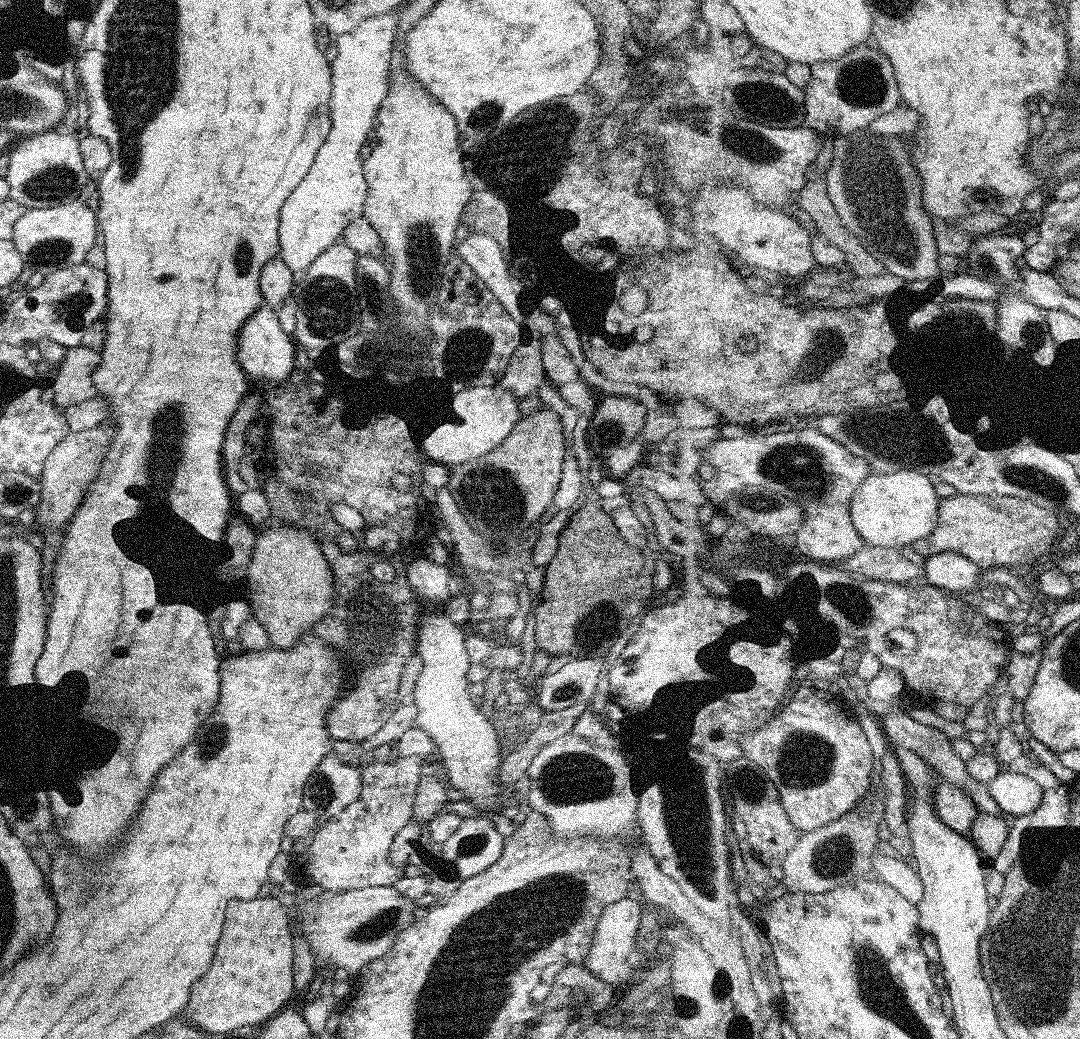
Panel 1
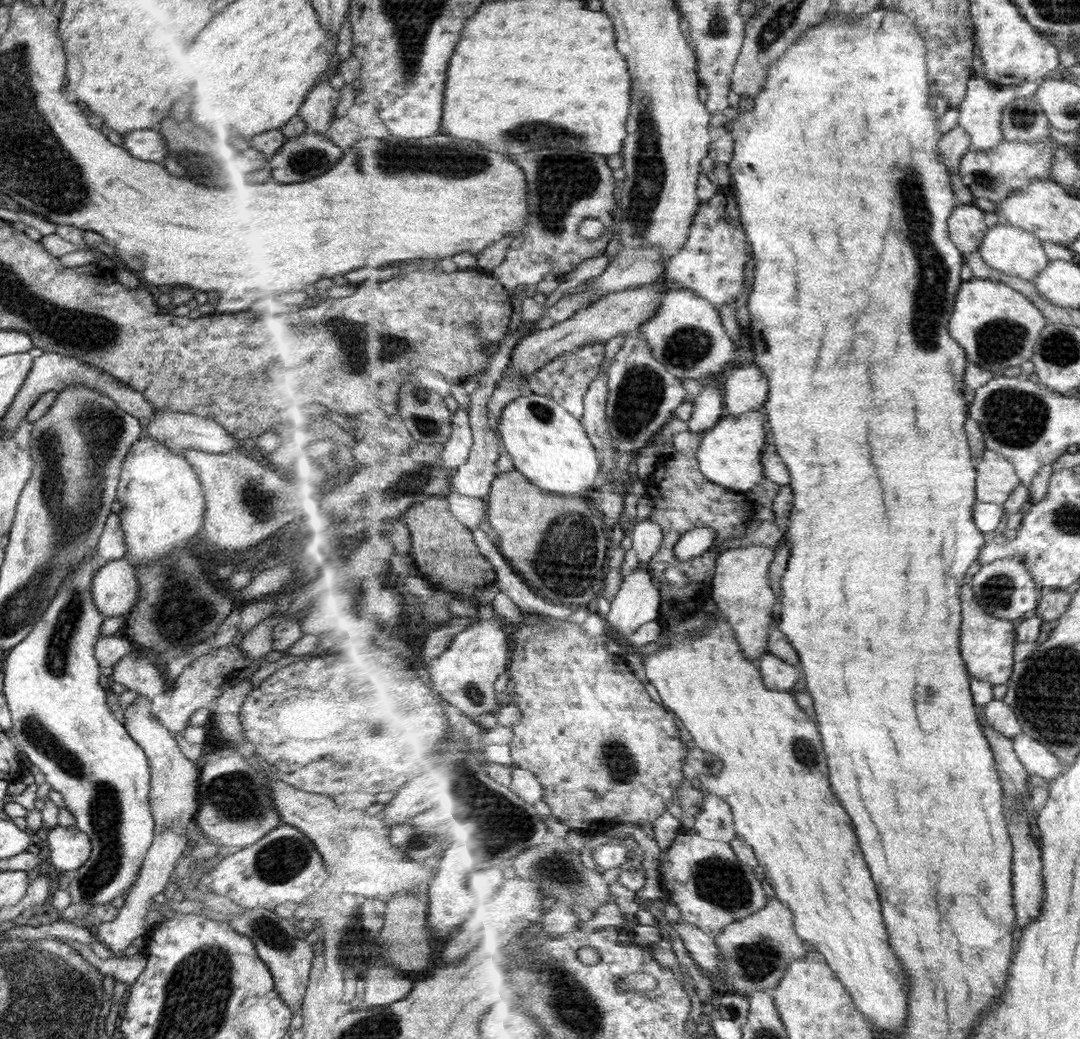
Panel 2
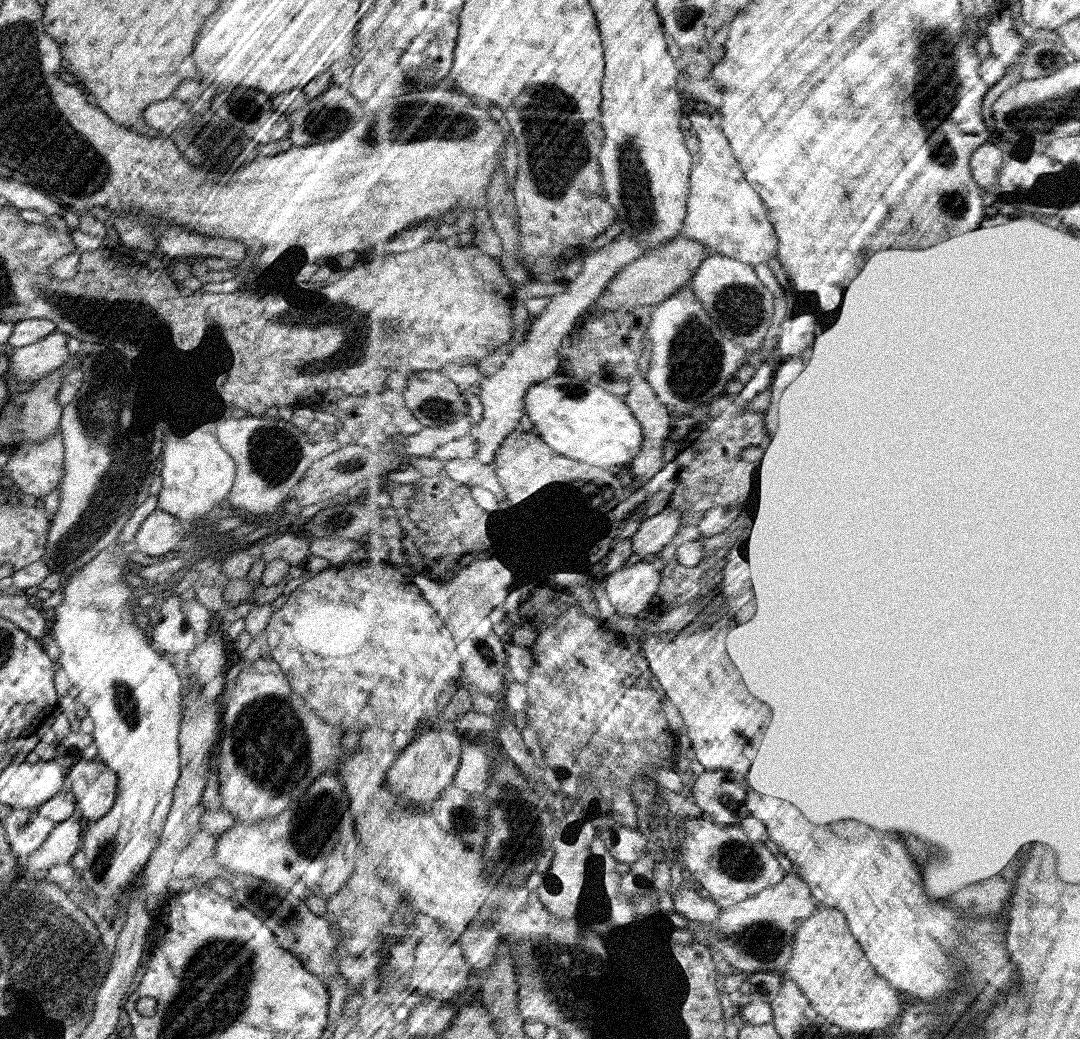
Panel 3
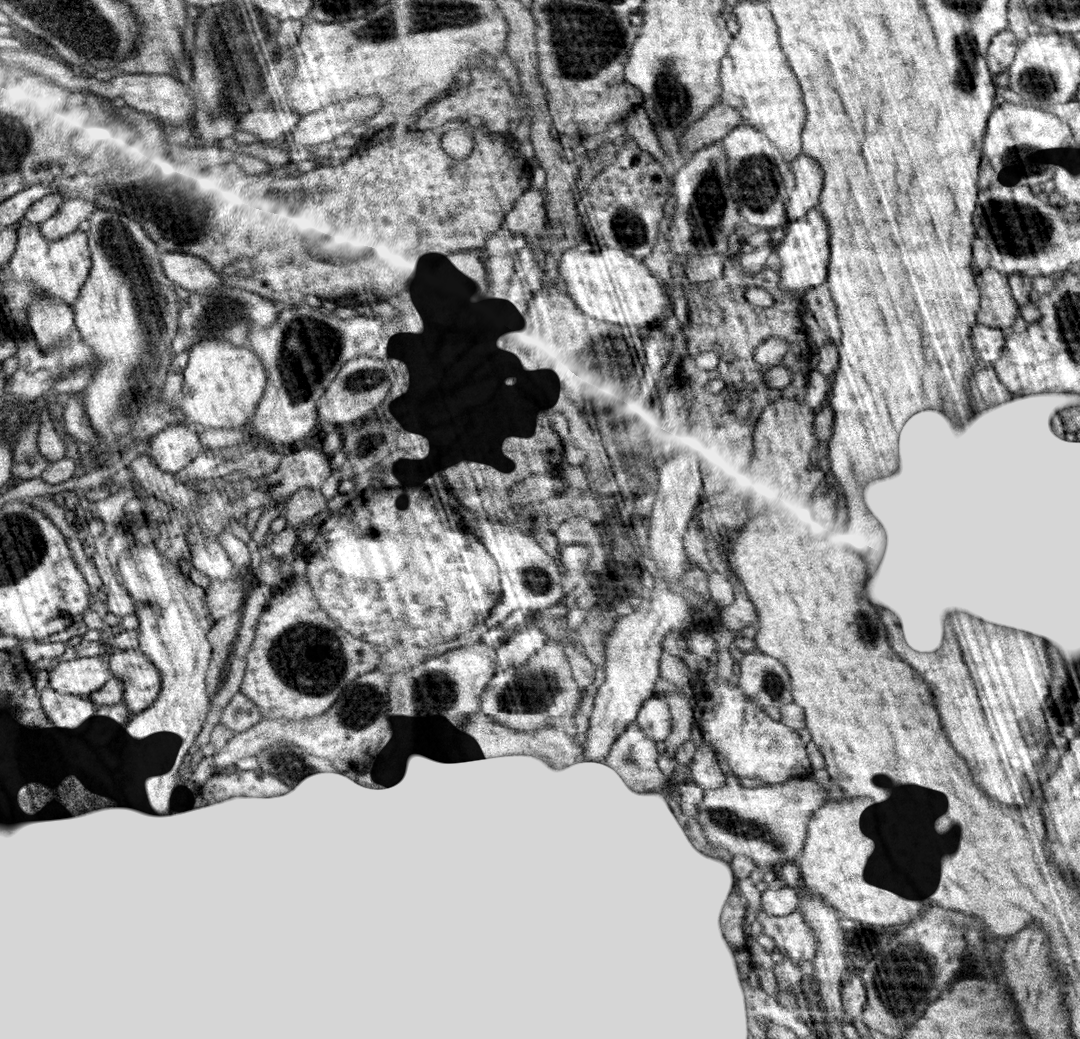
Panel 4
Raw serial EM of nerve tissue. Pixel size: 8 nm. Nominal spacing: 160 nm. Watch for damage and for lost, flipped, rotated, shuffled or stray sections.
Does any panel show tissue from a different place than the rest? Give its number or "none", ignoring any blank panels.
none

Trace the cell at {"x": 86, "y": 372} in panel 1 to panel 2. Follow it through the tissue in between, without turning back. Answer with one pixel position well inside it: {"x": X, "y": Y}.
{"x": 999, "y": 482}

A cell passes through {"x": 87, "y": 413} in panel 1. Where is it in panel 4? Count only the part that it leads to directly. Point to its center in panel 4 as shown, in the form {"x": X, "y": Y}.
{"x": 989, "y": 342}

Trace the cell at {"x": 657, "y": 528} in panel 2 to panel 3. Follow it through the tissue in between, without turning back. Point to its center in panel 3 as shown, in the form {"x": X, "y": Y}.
{"x": 654, "y": 535}

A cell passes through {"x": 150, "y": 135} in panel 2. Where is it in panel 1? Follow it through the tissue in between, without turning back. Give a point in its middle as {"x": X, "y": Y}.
{"x": 901, "y": 121}

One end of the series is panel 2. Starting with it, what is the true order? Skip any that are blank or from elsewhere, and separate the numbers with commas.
2, 3, 4, 1

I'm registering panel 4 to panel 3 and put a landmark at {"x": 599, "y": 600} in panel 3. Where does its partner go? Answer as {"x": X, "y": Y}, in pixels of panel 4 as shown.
{"x": 658, "y": 485}

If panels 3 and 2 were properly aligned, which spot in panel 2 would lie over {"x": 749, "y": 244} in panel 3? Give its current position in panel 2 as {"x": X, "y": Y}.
{"x": 723, "y": 288}

